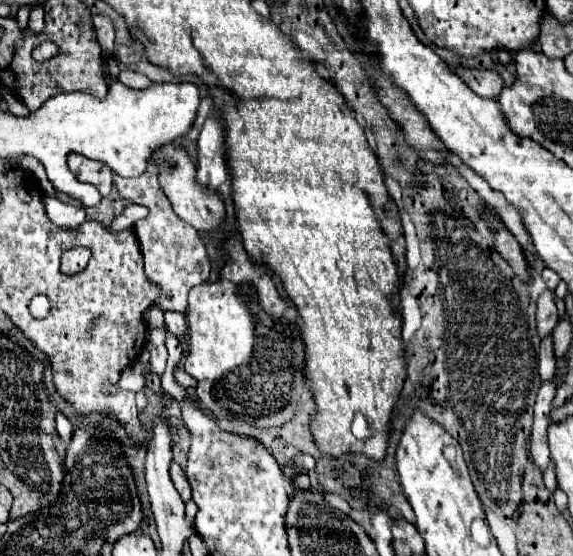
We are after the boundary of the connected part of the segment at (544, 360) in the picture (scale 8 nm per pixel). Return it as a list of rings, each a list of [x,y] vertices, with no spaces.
[[[552,335],[541,341],[539,352],[538,373],[541,380],[549,381],[554,378],[556,361],[554,359]]]

